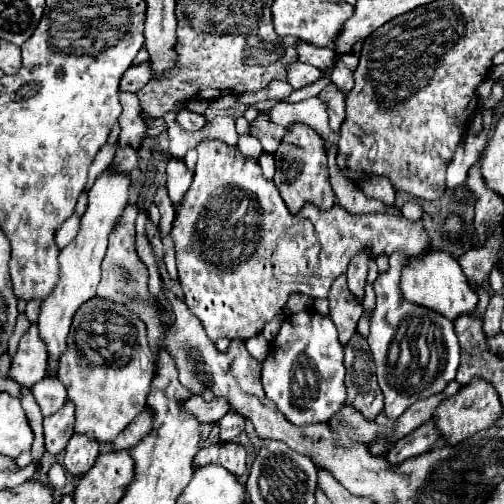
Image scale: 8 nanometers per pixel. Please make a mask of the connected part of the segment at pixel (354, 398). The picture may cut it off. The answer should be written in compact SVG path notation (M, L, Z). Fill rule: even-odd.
M358 332L344 348L346 354L346 388L348 402L360 408L364 416L374 418L384 406L384 394L376 380L376 366L368 346L368 338Z

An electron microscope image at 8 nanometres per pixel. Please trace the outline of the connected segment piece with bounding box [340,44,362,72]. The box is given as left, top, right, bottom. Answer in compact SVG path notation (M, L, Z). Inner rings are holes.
M354 44L352 46L352 52L348 52L346 56L342 56L340 60L344 62L344 64L348 64L348 68L354 72L356 68L358 68L358 58L360 58L360 48L362 48L362 44Z

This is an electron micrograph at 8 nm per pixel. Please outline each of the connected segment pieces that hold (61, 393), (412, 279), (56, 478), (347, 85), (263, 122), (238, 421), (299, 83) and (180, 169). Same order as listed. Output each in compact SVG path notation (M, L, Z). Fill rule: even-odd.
M44 378L38 384L34 384L34 398L36 398L44 416L54 414L68 400L66 388L56 378Z
M440 250L430 252L424 260L410 262L408 270L402 272L400 288L402 288L402 294L406 300L426 306L426 308L446 316L448 320L456 320L458 316L472 314L478 304L478 294L470 286L468 278L464 276L458 260L452 258L448 252L440 252Z
M52 467L48 472L48 477L50 480L51 485L56 488L63 488L66 483L66 475L65 470L61 467ZM58 472L58 474L57 474Z
M340 62L332 72L330 72L330 80L336 84L336 88L344 94L348 94L354 86L354 78L352 78L352 72Z
M260 110L256 120L250 122L250 134L262 142L264 150L276 152L276 146L282 140L282 136L286 134L286 130L282 126L274 124L266 110Z
M228 412L218 424L220 424L220 440L234 440L238 438L242 432L244 432L244 422L246 418L242 414L236 414L236 412Z
M296 62L296 64L288 66L288 84L294 90L300 90L300 88L304 88L304 86L308 86L320 78L322 78L322 72L318 68L312 68L310 64Z
M170 158L168 168L166 168L166 188L174 206L180 204L180 196L184 196L190 182L192 182L192 172L186 168L184 160Z

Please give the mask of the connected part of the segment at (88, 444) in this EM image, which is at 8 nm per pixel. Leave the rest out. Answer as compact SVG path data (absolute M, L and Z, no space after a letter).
M74 434L64 450L64 468L74 476L82 476L92 468L98 454L100 454L100 444L96 444L92 436Z

